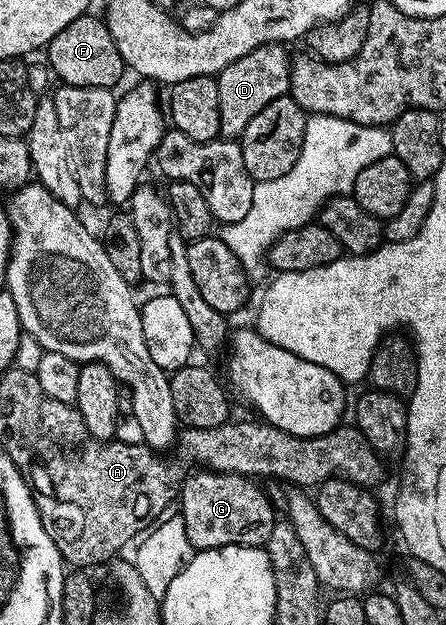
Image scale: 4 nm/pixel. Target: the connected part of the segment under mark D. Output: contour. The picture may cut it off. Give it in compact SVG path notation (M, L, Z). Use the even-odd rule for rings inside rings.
M267 43L246 57L238 57L226 69L215 76L218 85L218 113L222 113L220 135L233 141L239 140L240 134L278 97L289 94L290 77L292 76L292 59L288 55L289 48L278 43Z

